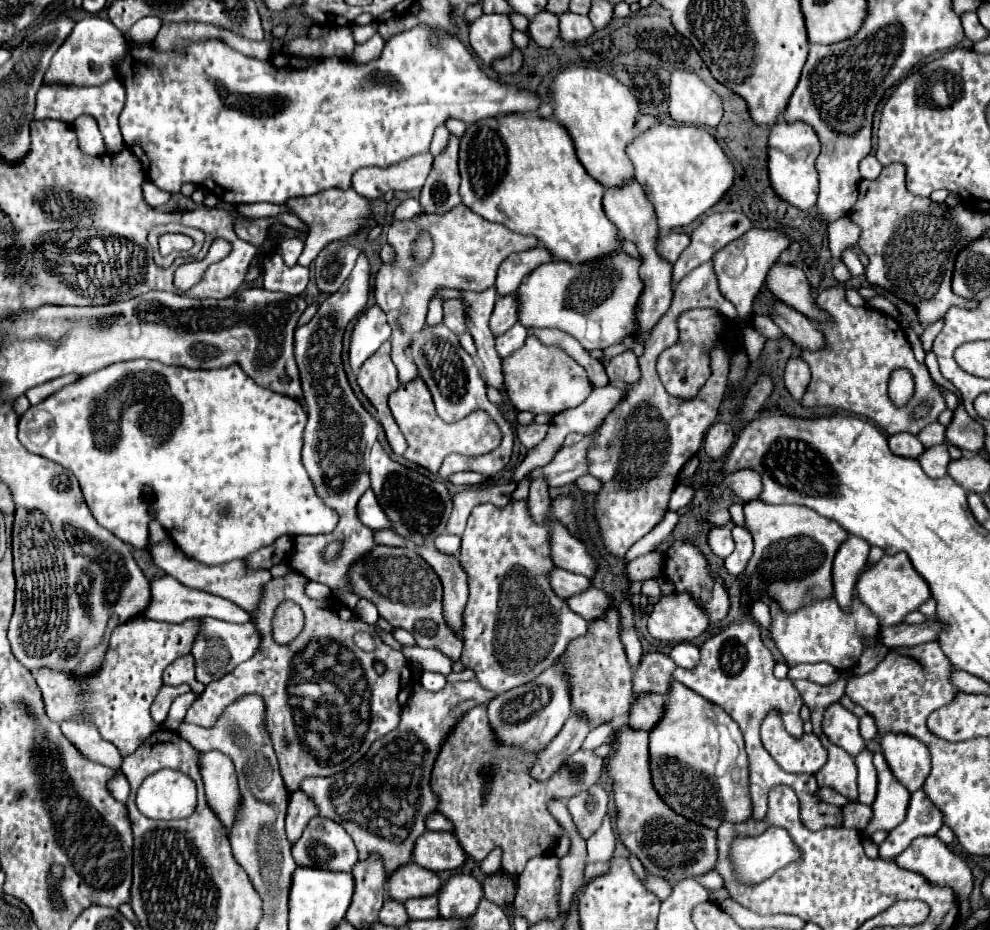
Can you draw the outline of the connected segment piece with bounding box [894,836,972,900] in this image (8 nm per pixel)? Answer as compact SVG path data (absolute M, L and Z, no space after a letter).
M920 836L894 858L900 868L918 872L934 884L954 888L958 900L972 892L972 874L962 858L952 854L936 836Z

